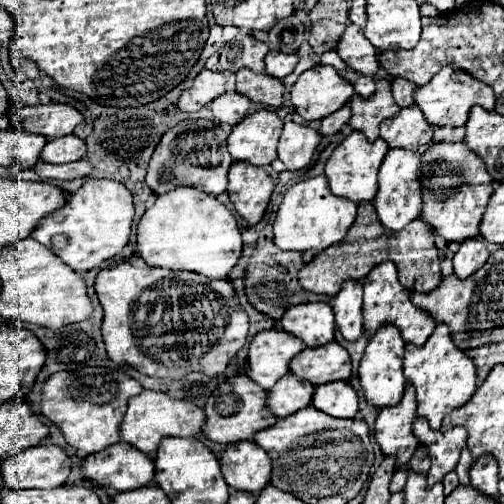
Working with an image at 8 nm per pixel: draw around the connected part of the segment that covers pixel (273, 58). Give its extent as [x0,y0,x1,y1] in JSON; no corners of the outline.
[265,51,299,79]

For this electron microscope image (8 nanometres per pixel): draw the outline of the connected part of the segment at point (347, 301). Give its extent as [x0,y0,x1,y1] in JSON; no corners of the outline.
[333,279,365,341]

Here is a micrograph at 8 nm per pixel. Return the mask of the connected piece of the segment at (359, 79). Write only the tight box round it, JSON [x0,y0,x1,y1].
[341,69,375,97]

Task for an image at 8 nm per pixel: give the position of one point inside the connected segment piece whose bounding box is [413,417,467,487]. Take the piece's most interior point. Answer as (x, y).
(444, 447)

